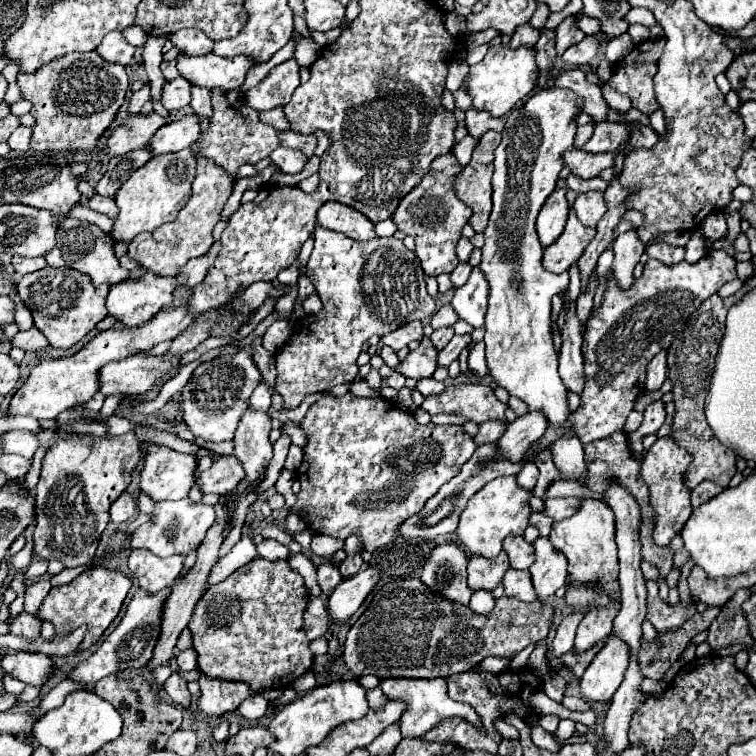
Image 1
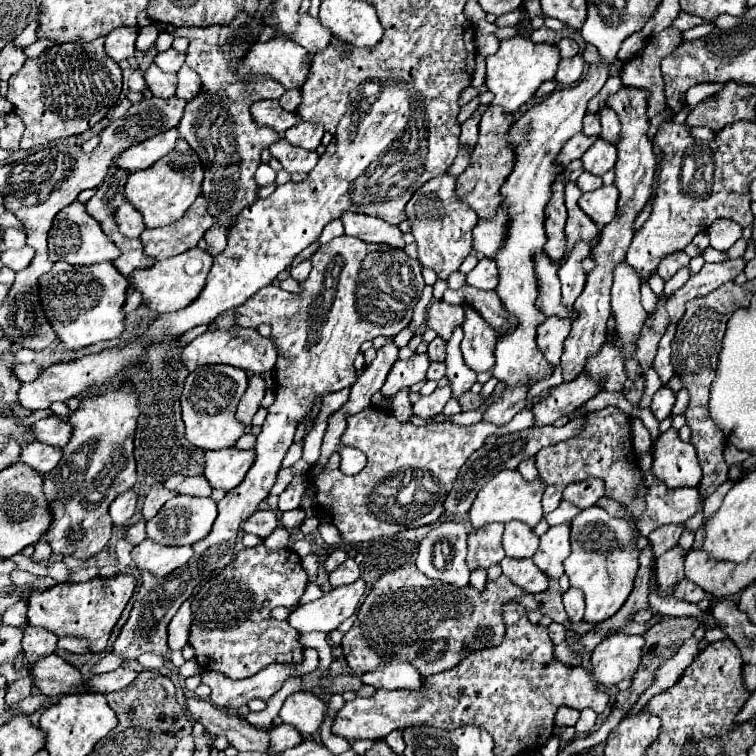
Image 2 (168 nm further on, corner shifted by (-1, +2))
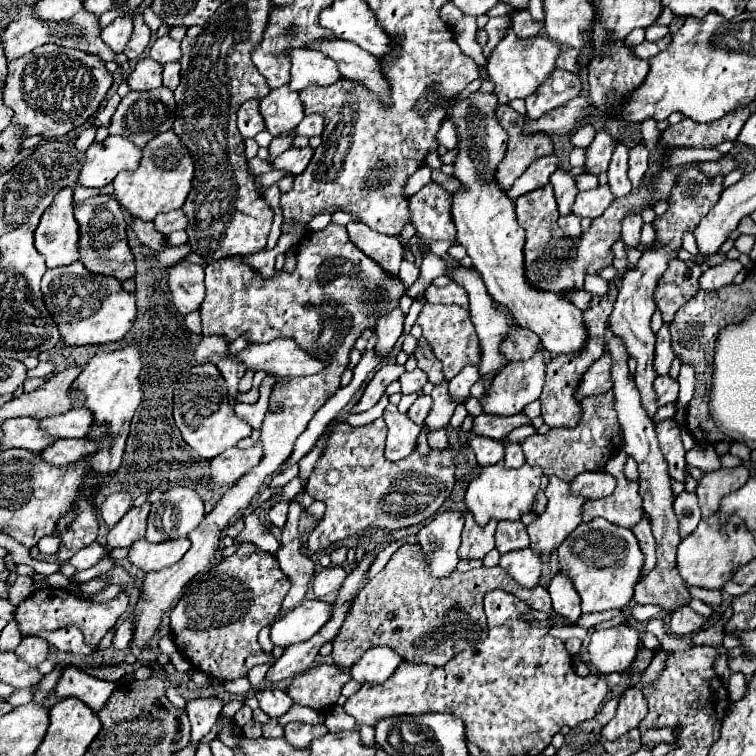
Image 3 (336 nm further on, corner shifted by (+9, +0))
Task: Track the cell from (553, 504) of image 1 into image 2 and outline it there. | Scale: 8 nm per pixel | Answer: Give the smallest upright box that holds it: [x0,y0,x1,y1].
[564,478,604,508]

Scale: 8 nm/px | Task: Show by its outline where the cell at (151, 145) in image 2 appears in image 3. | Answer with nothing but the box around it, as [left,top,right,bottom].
[78,136,142,188]

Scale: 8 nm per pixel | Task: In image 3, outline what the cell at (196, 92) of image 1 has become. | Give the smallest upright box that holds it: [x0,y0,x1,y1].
[164,64,180,90]

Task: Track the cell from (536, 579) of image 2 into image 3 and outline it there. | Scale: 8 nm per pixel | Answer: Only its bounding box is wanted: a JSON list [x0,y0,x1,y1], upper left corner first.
[500,548,542,588]

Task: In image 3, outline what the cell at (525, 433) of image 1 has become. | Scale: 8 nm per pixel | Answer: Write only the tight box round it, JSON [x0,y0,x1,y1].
[576,354,612,400]

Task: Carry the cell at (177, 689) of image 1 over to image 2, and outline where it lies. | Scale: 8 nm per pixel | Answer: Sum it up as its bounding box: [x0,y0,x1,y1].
[186,698,270,752]

